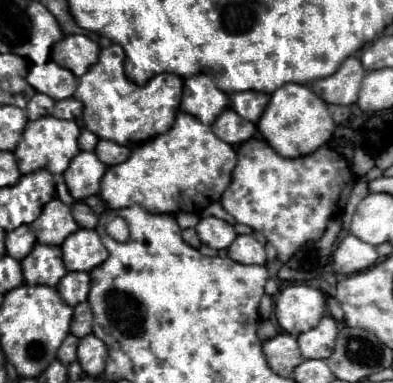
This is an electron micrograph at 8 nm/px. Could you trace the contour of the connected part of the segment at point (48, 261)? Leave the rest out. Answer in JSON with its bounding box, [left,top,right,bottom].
[21,243,67,287]

